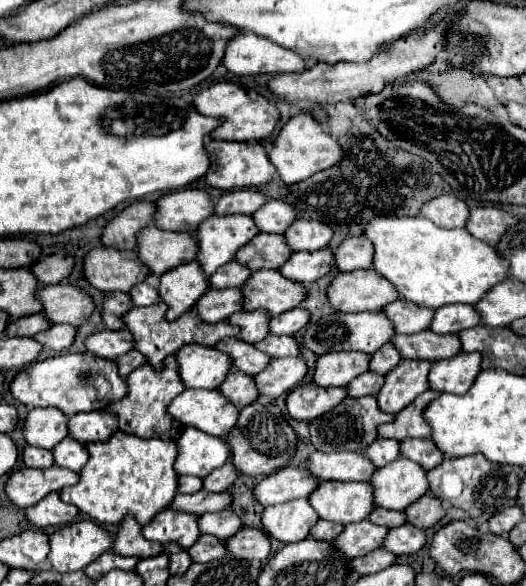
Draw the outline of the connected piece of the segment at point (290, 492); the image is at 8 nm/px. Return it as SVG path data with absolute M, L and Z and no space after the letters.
M283 467L277 473L265 477L257 487L255 487L255 497L261 505L277 505L277 503L287 503L299 497L309 497L311 491L319 485L321 481L309 473L307 469L301 467Z

